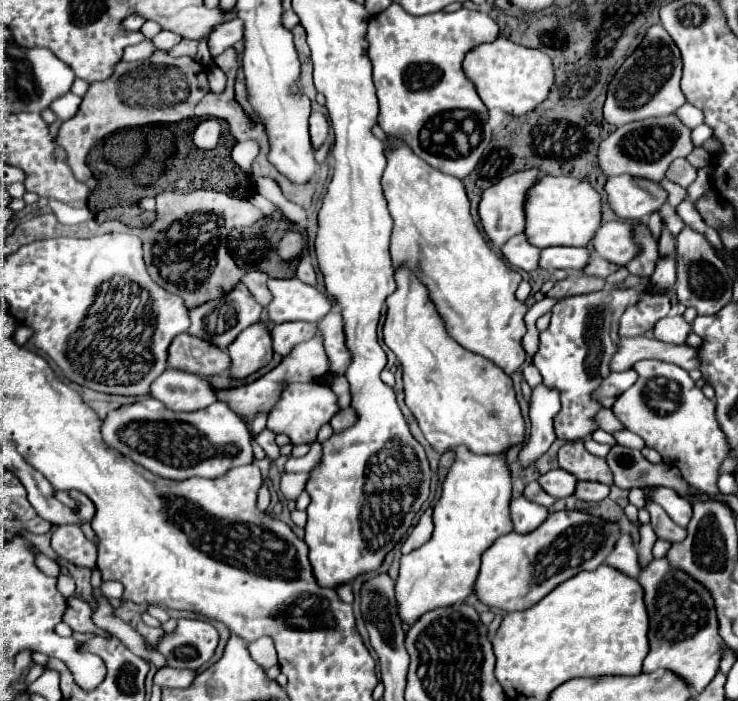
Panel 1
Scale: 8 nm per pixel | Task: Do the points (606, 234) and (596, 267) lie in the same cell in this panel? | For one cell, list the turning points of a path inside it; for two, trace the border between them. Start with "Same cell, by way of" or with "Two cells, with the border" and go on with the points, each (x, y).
Two cells, with the border (595, 253), (599, 255), (600, 258), (606, 259), (609, 263), (614, 263), (615, 265), (620, 266)

